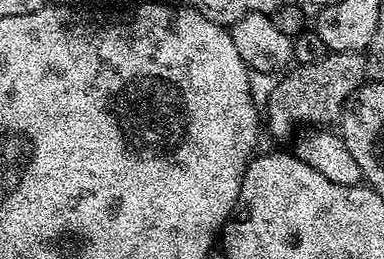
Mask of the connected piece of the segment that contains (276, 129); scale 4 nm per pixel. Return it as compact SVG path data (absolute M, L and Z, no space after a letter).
M329 52L325 58L319 60L317 63L294 65L292 69L282 73L277 78L275 92L271 92L269 104L264 107L263 114L264 117L265 114L269 117L270 132L277 138L285 138L296 126L305 126L301 128L332 127L340 119L341 111L345 109L345 103L352 98L353 93L357 91L357 87L362 85L366 81L366 78L367 58L361 52L350 52L347 54Z

